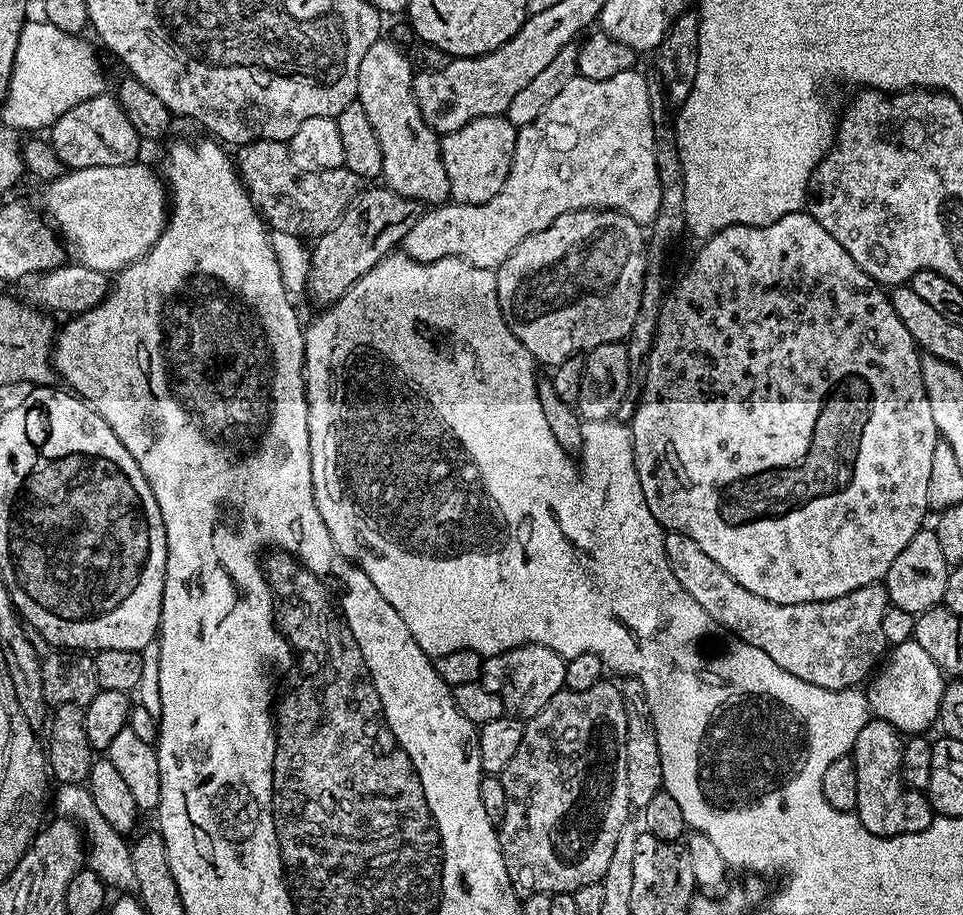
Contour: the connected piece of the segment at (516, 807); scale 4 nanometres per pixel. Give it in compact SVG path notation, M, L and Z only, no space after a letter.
M601 682L590 686L590 690L574 690L559 692L526 721L522 742L510 758L510 766L499 775L502 786L506 790L506 814L498 826L500 849L502 858L506 862L506 874L512 883L512 889L517 896L523 898L535 892L576 892L582 886L601 883L606 870L609 869L610 858L613 857L614 846L617 845L618 836L625 825L629 823L628 812L632 808L630 790L626 786L626 706L622 702L619 683Z

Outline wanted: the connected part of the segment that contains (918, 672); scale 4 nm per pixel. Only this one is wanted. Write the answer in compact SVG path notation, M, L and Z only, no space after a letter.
M911 639L895 645L887 653L882 667L871 677L870 683L867 685L866 704L875 719L890 722L890 726L894 726L897 732L901 734L924 734L929 731L927 728L931 724L937 723L945 687L946 677L943 672L938 670L938 666L934 666L934 658L930 658L930 654L926 654L926 650L922 650L922 646L918 646L918 642Z

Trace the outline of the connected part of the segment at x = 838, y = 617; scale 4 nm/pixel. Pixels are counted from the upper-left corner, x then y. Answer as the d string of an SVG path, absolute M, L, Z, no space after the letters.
M668 532L664 538L664 549L674 578L678 578L682 590L686 590L686 594L694 598L694 602L702 606L706 614L710 614L712 621L719 624L721 629L731 633L737 641L745 640L750 646L758 646L758 650L770 654L770 658L774 658L774 662L778 662L782 670L794 674L794 678L802 678L802 682L810 682L826 690L854 688L863 685L881 663L886 652L882 618L890 607L888 590L883 583L862 586L842 598L833 600L779 604L770 602L766 598L758 598L758 594L750 594L746 586L738 586L738 582L734 582L734 578L730 578L730 574L726 574L726 570L722 570L722 566L718 566L714 558L709 558L702 551L702 546L698 546L698 542L694 542L694 538L686 534Z

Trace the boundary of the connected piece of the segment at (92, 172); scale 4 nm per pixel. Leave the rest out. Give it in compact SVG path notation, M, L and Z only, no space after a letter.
M140 163L73 168L57 180L43 185L40 204L48 211L47 219L54 225L71 255L72 252L76 255L73 256L75 263L90 266L90 270L119 274L123 268L141 260L158 242L164 225L168 223L170 196L161 173Z

